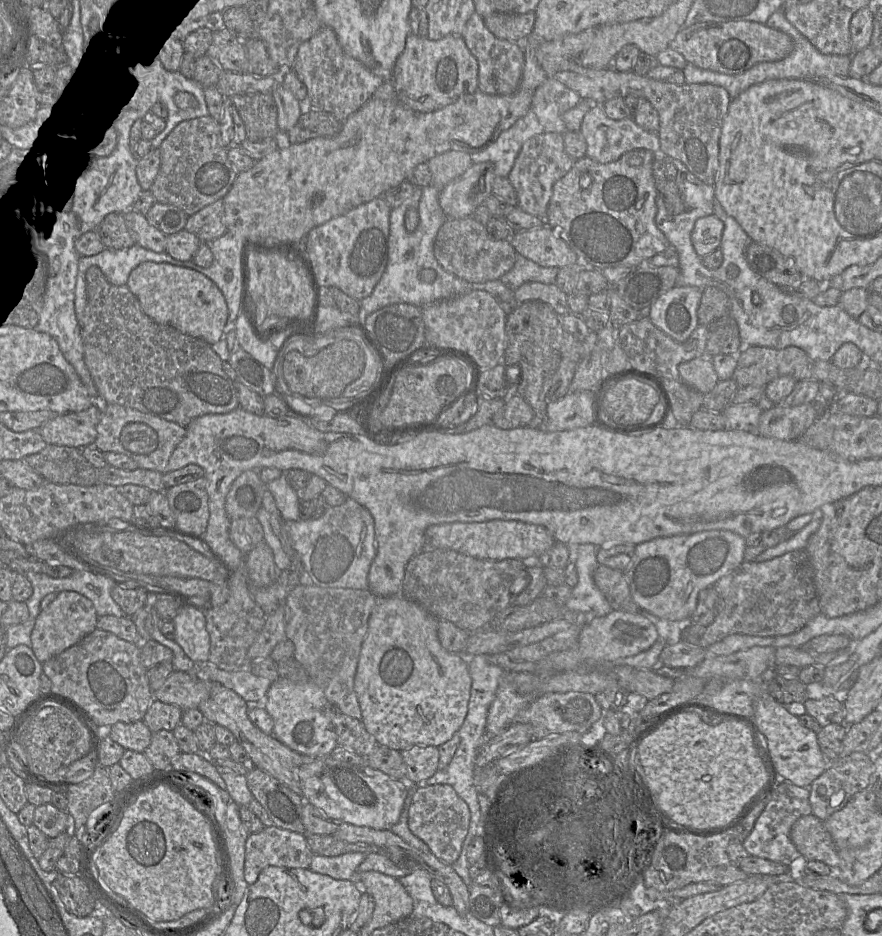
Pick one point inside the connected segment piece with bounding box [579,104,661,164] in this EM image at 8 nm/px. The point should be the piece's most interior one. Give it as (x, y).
(607, 140)

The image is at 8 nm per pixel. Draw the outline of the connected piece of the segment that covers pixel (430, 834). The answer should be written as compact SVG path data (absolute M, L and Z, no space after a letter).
M436 784L436 785L432 785L432 786L428 786L425 788L419 788L416 785L409 785L409 786L415 786L415 791L414 791L414 795L413 795L413 800L412 800L412 804L409 808L409 817L408 817L408 824L409 824L409 828L411 830L411 832L417 836L418 838L420 838L422 841L424 841L430 851L442 862L448 864L448 865L453 865L453 863L459 858L461 850L462 850L462 845L463 842L465 840L465 837L467 835L468 829L469 829L469 825L470 825L470 810L468 805L466 804L466 802L460 798L460 796L456 793L456 791L454 790L454 788L450 785L447 784Z

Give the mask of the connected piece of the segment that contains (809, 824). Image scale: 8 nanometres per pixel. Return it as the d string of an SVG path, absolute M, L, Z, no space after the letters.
M813 814L800 817L790 830L790 838L805 860L815 860L830 868L838 865L835 843L824 821Z

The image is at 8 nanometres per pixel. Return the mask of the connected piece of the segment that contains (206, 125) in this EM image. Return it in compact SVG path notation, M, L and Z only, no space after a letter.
M210 115L182 121L163 140L160 168L149 189L156 202L170 204L188 216L223 199L238 172L227 157L227 148L219 145L219 124Z

